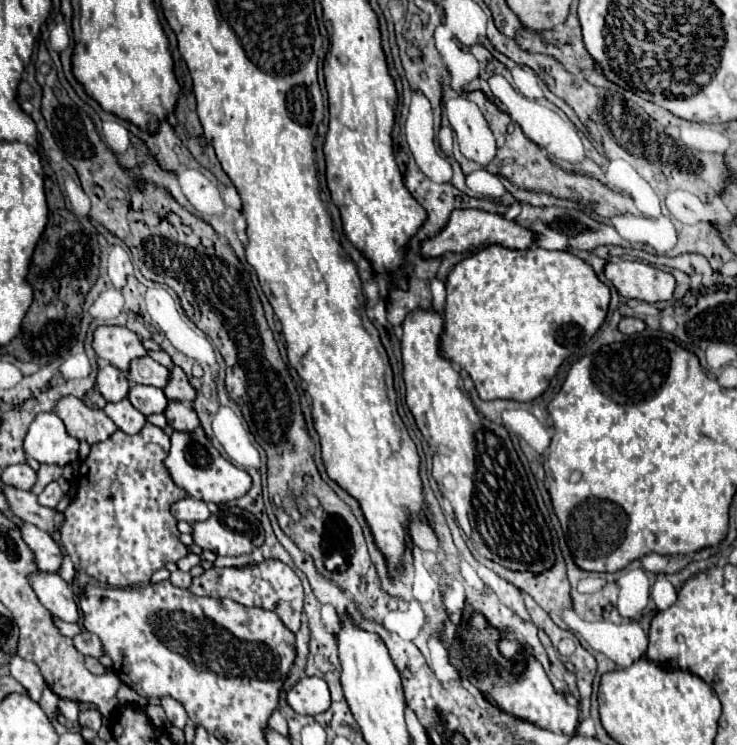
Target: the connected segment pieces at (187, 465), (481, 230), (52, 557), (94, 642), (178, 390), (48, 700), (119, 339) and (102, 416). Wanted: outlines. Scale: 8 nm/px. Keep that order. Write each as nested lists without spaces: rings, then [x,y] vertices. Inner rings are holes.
[[[199,426],[195,432],[179,432],[175,430],[171,434],[171,450],[165,458],[165,466],[173,478],[173,482],[183,488],[191,498],[203,500],[203,502],[227,502],[241,498],[251,488],[251,476],[243,470],[233,466],[229,460],[225,460],[219,450],[211,444],[211,440],[205,436],[203,428]]]
[[[455,210],[449,216],[447,226],[435,234],[433,238],[427,238],[421,242],[421,256],[423,258],[439,258],[445,252],[457,252],[457,254],[473,254],[481,248],[499,244],[505,248],[515,248],[515,250],[525,250],[533,242],[533,230],[527,226],[521,226],[513,220],[507,220],[499,214],[489,214],[483,210]]]
[[[21,522],[19,530],[23,536],[23,542],[29,546],[29,550],[35,556],[37,568],[43,572],[57,572],[57,568],[61,564],[61,550],[53,542],[49,532],[45,532],[33,524],[27,524],[27,522]]]
[[[83,630],[81,634],[77,634],[77,636],[73,638],[73,646],[75,646],[77,652],[89,654],[89,656],[95,656],[95,658],[99,658],[99,656],[103,654],[101,644],[99,644],[99,638],[97,638],[95,634],[87,632],[87,630]]]
[[[171,366],[169,368],[169,382],[163,388],[165,396],[169,400],[185,400],[185,402],[193,402],[195,398],[195,390],[191,388],[185,372],[179,366]]]
[[[49,688],[43,690],[43,696],[41,696],[41,700],[39,700],[39,706],[41,706],[43,712],[49,716],[49,720],[55,720],[55,718],[59,716],[59,712],[57,712],[57,700],[59,700],[59,696],[55,696]]]
[[[97,326],[93,332],[93,350],[119,370],[127,370],[133,358],[147,354],[139,336],[125,326]]]
[[[63,396],[57,402],[55,412],[65,422],[67,432],[73,438],[85,440],[89,444],[103,442],[117,430],[113,420],[107,418],[107,414],[103,410],[99,410],[99,408],[93,410],[93,408],[85,406],[85,402],[75,396]]]

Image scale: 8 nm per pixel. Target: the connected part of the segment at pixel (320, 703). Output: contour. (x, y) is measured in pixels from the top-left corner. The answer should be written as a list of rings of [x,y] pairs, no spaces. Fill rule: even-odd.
[[[317,676],[301,678],[297,684],[289,688],[287,704],[299,714],[315,716],[319,712],[325,712],[331,704],[327,682]]]

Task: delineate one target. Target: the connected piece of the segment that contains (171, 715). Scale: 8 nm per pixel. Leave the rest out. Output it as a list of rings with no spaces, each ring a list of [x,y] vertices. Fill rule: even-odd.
[[[163,696],[163,698],[161,698],[161,706],[163,706],[163,710],[165,710],[165,714],[167,714],[167,718],[171,720],[173,726],[183,728],[183,726],[187,724],[189,716],[187,716],[185,708],[183,708],[177,700],[173,700],[171,696]]]

